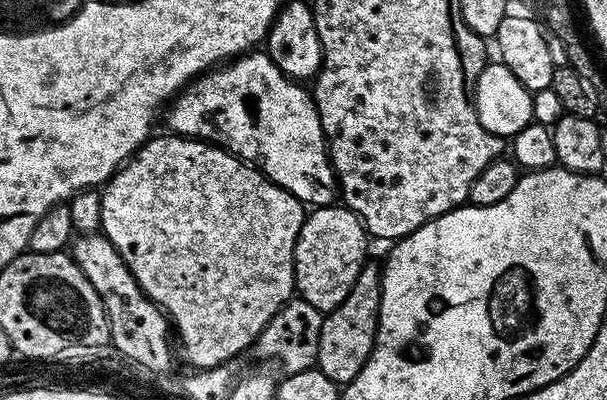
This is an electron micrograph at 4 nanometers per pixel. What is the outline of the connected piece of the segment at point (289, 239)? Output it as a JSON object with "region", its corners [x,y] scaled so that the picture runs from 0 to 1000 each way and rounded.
{"region":[[[255,338],[244,348],[222,380],[222,390],[201,423],[194,423],[175,463],[168,465],[166,583],[180,598],[180,608],[186,608],[186,618],[199,638],[199,648],[237,738],[275,785],[292,835],[293,860],[295,853],[301,860],[303,898],[316,913],[313,918],[316,925],[329,928],[386,905],[386,893],[392,883],[400,883],[405,873],[409,880],[450,788],[488,730],[486,610],[499,565],[502,515],[481,483],[450,458],[435,433],[428,433],[418,413],[407,410],[395,393],[384,390],[359,363],[351,363],[346,353],[325,353],[320,343],[273,340]]]}

